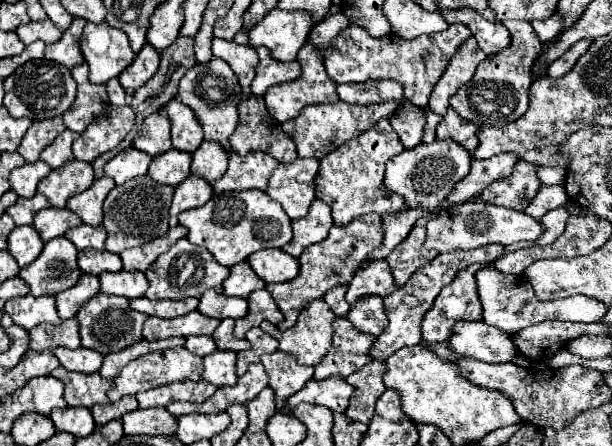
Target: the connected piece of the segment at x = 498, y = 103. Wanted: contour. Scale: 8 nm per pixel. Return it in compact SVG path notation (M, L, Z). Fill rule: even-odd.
M502 20L502 24L508 28L512 36L512 44L494 54L488 56L472 76L470 82L466 82L450 100L450 106L464 118L474 122L476 126L506 126L514 120L518 120L526 108L528 108L528 90L532 84L532 64L542 52L542 42L536 38L530 22L524 20Z

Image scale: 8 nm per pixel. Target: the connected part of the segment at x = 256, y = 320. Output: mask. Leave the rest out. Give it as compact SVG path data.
M256 290L248 298L248 314L240 320L236 320L236 338L244 338L246 332L254 326L258 326L262 320L268 320L272 324L280 324L284 320L282 312L278 310L276 302L272 300L268 290Z

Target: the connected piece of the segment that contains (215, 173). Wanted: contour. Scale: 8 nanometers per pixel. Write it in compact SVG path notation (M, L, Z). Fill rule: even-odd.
M202 142L192 154L192 174L208 180L210 184L224 176L228 168L228 152L216 142Z

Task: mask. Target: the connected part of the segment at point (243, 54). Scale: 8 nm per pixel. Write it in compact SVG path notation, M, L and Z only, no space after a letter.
M214 38L212 40L212 54L230 64L230 68L234 70L234 74L238 76L238 82L242 86L244 100L250 98L250 82L254 80L254 70L258 64L256 50L250 46L240 46L234 40L228 42L228 40Z

